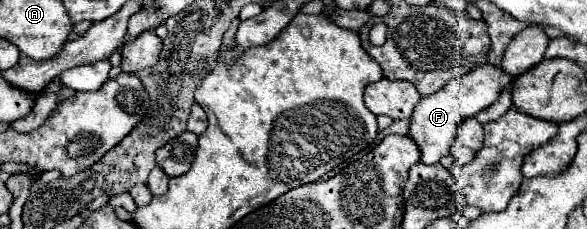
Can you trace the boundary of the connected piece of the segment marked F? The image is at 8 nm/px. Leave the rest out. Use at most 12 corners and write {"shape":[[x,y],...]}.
{"shape":[[499,63],[421,97],[409,135],[425,165],[451,153],[459,123],[513,77]]}

